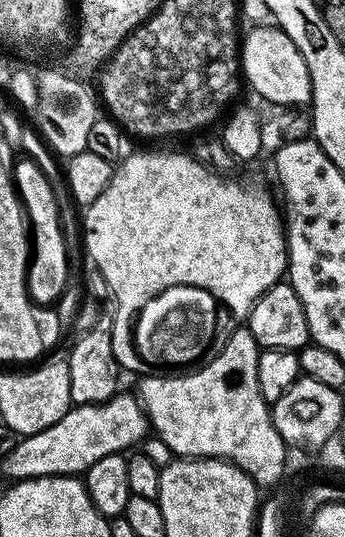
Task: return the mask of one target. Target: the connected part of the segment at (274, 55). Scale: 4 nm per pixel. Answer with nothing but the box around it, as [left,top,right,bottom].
[241,26,311,107]

